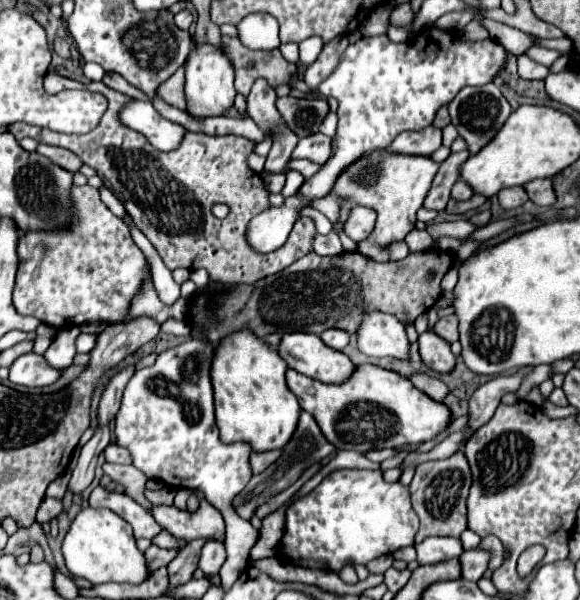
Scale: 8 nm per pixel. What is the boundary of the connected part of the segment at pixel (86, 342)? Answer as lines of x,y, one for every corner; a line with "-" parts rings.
81,333
77,337
77,351
79,353
89,353
95,347
95,341
97,341
95,333

